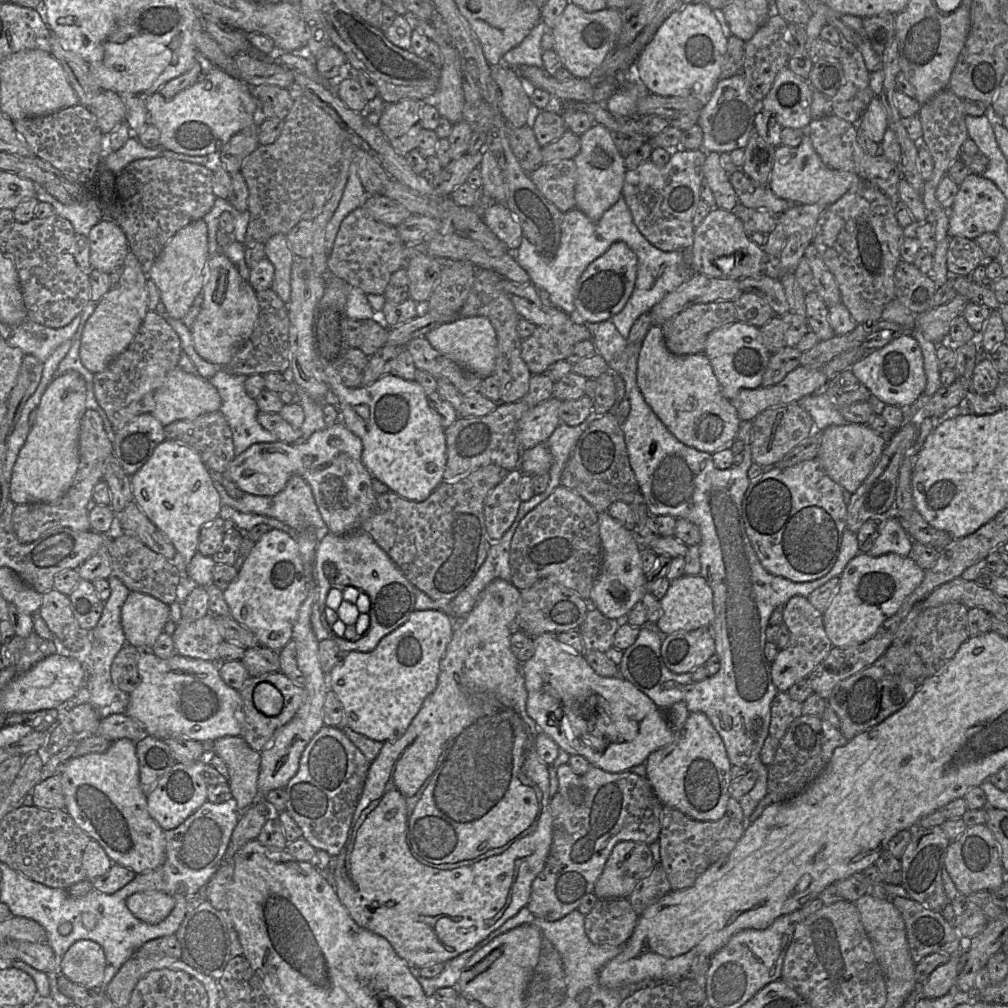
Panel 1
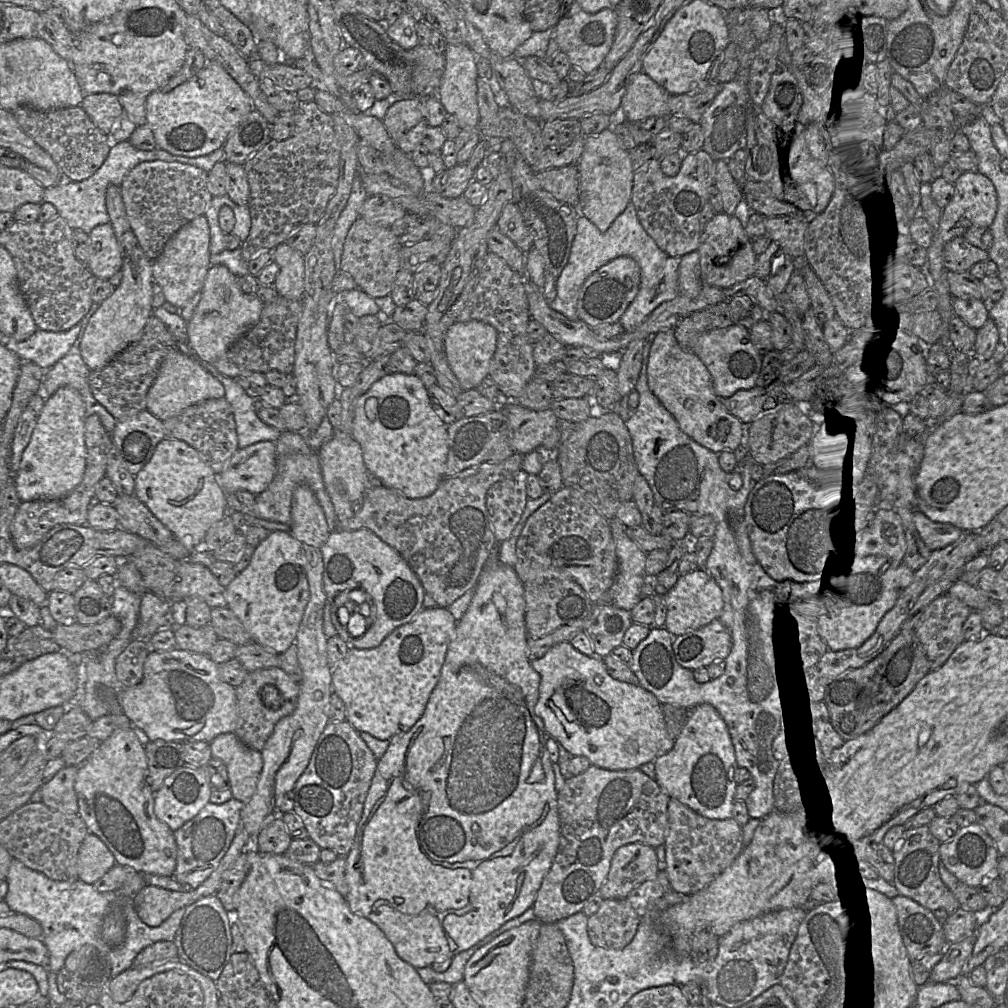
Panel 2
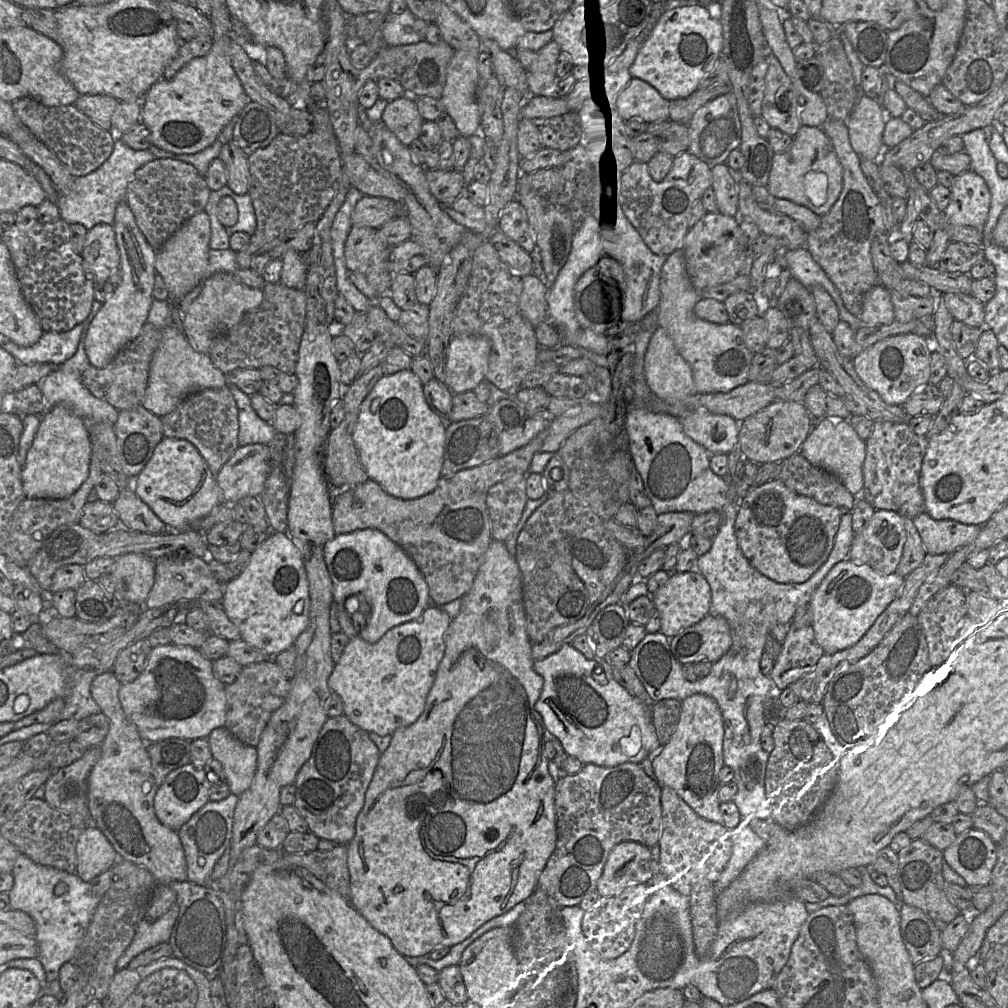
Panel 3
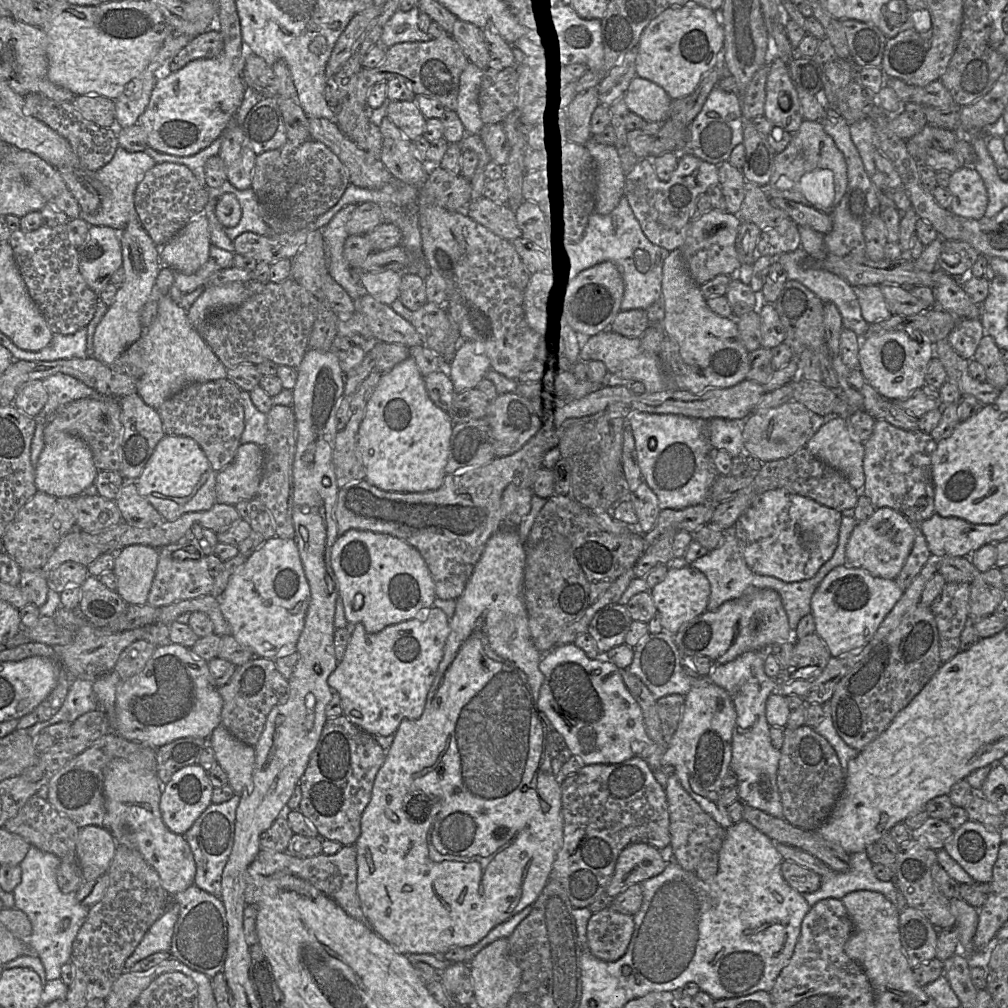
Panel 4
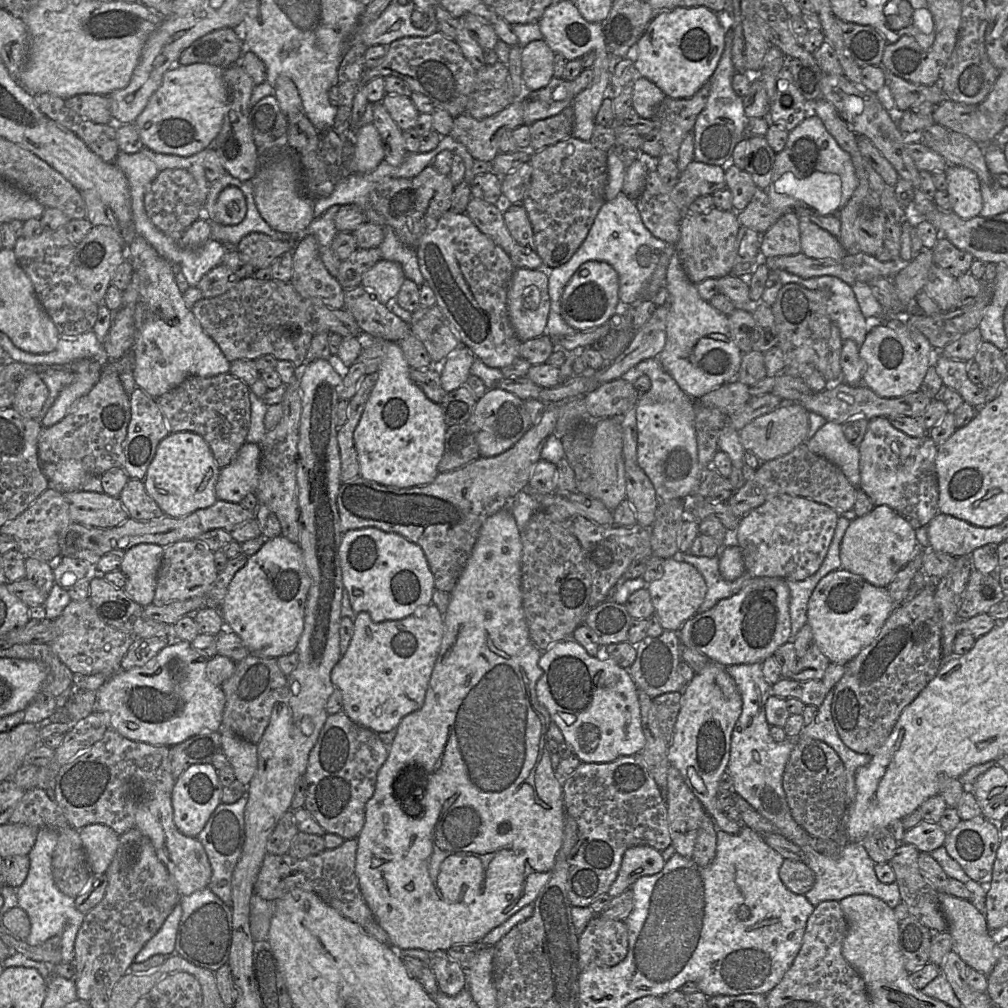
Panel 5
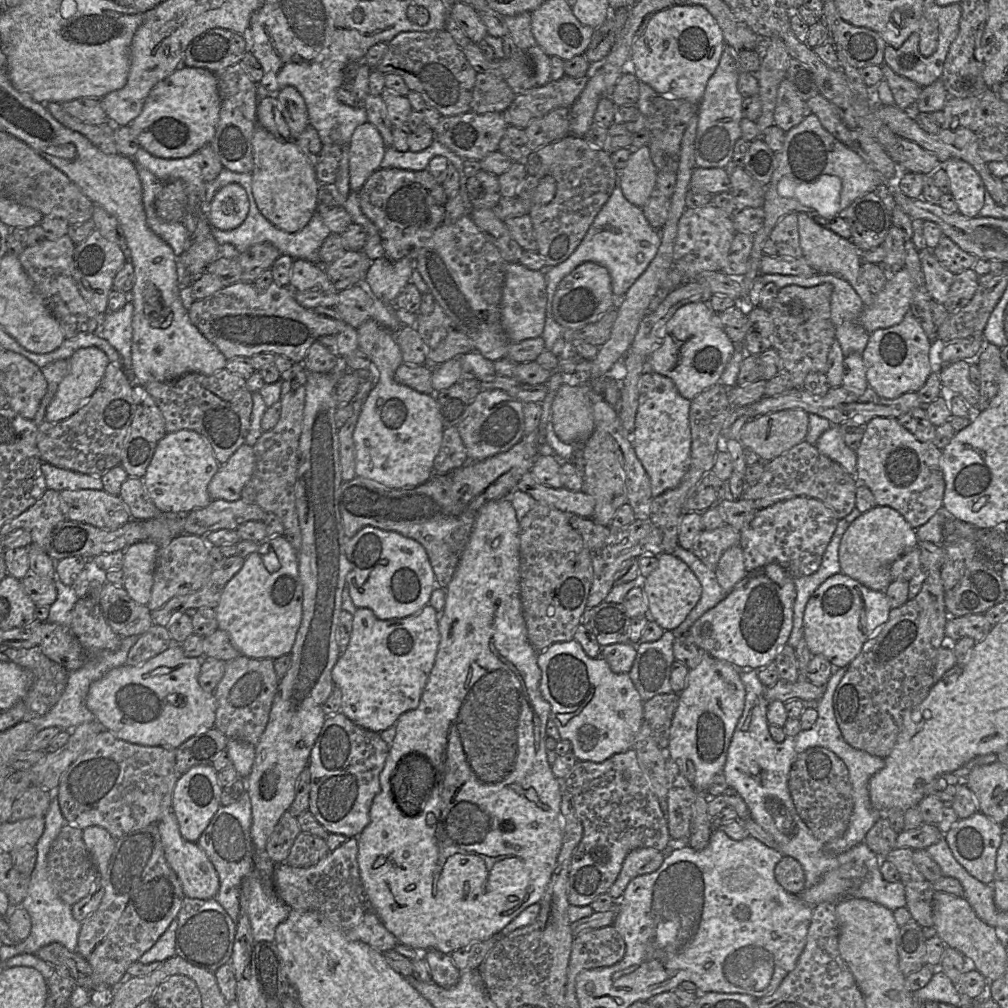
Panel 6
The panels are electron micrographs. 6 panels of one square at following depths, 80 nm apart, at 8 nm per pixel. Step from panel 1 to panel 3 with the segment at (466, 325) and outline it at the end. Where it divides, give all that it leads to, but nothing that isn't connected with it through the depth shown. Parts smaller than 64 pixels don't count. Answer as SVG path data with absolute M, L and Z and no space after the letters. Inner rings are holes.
M453 335L448 346L446 386L453 394L473 391L485 379L490 340L481 335Z

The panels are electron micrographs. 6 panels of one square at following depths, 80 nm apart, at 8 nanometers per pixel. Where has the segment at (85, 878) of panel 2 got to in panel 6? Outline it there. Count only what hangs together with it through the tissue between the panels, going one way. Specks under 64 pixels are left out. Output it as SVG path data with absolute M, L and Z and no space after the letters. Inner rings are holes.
M99 826L87 827L83 829L82 834L84 844L100 876L108 867L116 839Z

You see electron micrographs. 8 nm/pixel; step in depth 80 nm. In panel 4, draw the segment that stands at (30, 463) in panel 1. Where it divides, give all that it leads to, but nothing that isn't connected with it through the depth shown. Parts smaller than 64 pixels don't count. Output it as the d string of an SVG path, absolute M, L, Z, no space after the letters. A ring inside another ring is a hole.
M59 432L55 439L45 444L37 465L35 466L35 486L39 492L44 492L57 497L77 497L84 492L86 488L94 484L98 470L95 467L93 454L90 447L79 437Z

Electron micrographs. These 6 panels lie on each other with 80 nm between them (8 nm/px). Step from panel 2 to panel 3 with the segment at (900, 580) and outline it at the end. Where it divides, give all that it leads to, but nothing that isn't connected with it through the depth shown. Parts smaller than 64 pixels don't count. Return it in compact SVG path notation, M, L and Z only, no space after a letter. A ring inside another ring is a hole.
M851 559L837 563L823 579L810 602L816 639L826 654L835 654L855 646L897 598L905 583L906 579L900 574L885 575Z

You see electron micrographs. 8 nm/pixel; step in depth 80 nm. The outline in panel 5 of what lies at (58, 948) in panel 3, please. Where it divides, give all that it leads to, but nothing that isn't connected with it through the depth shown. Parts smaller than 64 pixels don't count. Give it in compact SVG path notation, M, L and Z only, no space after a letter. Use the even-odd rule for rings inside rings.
M52 828L39 829L35 844L28 854L28 875L23 884L16 889L16 893L18 907L28 914L31 923L31 932L25 941L31 946L38 946L54 936L59 936L61 963L73 963L75 940L85 914L76 908L75 898L63 894L53 880L52 857L58 838L59 832Z

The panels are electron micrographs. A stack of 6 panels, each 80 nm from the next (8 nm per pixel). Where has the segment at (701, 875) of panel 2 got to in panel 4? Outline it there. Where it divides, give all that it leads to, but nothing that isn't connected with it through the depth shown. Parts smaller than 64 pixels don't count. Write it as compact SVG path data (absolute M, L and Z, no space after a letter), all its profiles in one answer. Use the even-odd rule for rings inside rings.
M673 773L668 776L665 793L669 811L670 846L673 850L673 861L684 870L695 872L705 851L719 852L726 835L726 829L700 807Z

